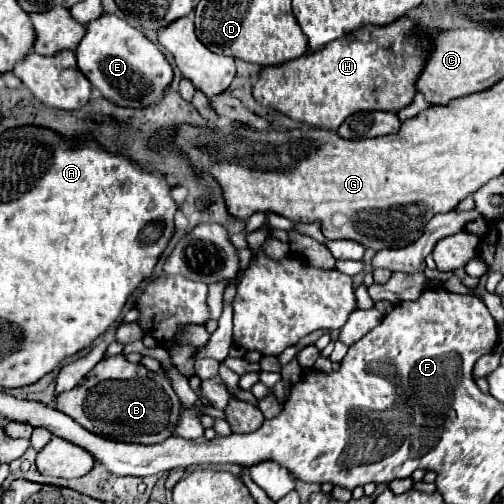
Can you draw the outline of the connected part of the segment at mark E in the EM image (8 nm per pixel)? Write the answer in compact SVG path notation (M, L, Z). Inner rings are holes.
M102 14L102 18L86 24L86 34L76 48L76 58L92 86L120 106L152 106L172 82L172 66L160 48L116 14Z

